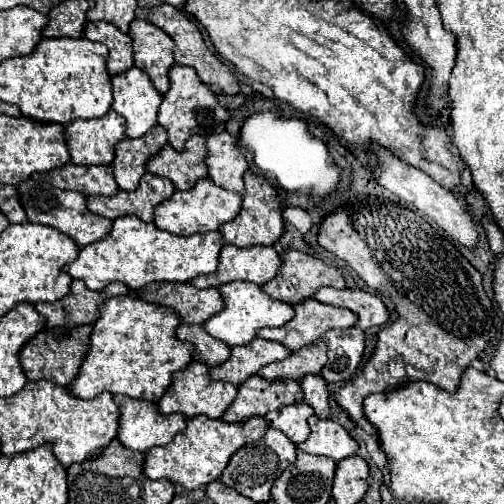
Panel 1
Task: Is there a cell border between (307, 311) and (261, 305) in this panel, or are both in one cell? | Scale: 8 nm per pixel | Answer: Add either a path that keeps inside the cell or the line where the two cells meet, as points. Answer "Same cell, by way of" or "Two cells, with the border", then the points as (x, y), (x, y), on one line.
Two cells, with the border (257, 337), (257, 331), (261, 331), (262, 328), (277, 328), (289, 323), (289, 321), (294, 317), (294, 309), (292, 308), (292, 305)

